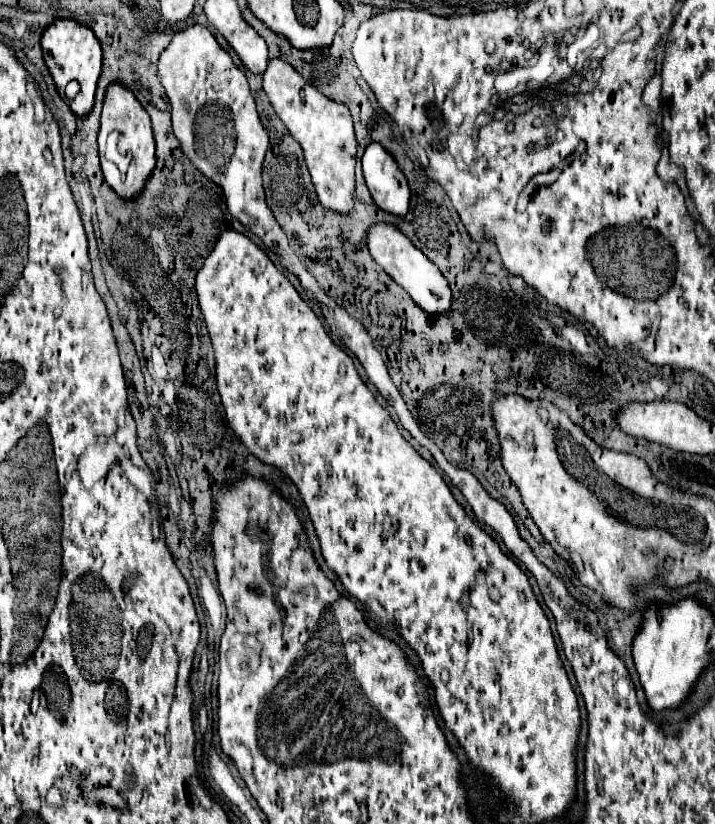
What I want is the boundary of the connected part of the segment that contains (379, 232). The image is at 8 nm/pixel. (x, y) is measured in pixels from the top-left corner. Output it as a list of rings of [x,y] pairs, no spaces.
[[[376,223],[366,233],[366,247],[370,251],[370,257],[400,285],[404,287],[410,297],[430,315],[444,313],[450,307],[450,287],[444,275],[438,271],[434,263],[430,263],[420,249],[416,249],[408,237],[390,223]]]

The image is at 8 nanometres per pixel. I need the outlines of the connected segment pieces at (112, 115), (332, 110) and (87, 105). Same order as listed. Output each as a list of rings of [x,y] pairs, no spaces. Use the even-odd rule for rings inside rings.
[[[114,81],[104,95],[104,105],[102,105],[102,117],[100,117],[100,133],[98,133],[98,149],[100,149],[100,165],[102,165],[102,173],[106,183],[112,183],[114,191],[120,193],[120,197],[132,197],[138,195],[144,189],[144,183],[148,179],[148,175],[152,173],[154,165],[156,165],[156,157],[154,157],[154,135],[152,135],[152,123],[148,113],[144,111],[142,103],[136,99],[136,95],[124,87],[120,81]],[[118,131],[124,137],[124,145],[120,145],[122,151],[130,151],[132,153],[132,163],[128,169],[126,179],[120,179],[120,171],[114,163],[106,161],[104,157],[104,149],[106,149],[106,137]]]
[[[282,59],[268,61],[268,67],[262,75],[262,89],[268,95],[276,115],[300,143],[320,203],[330,211],[350,213],[354,205],[352,193],[356,187],[356,135],[348,107],[324,97],[320,91],[308,85],[290,63]]]
[[[54,19],[42,33],[42,53],[44,53],[44,61],[54,77],[54,83],[60,91],[60,95],[64,97],[64,87],[70,81],[78,81],[80,83],[80,93],[74,99],[68,99],[66,103],[70,105],[70,109],[76,115],[88,115],[94,103],[94,91],[96,91],[96,81],[100,77],[102,71],[102,45],[96,39],[96,35],[92,33],[90,27],[74,21],[74,19]]]

